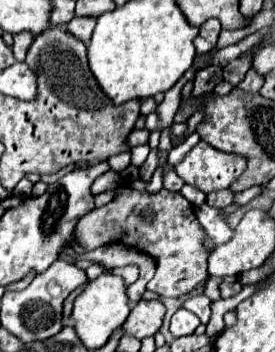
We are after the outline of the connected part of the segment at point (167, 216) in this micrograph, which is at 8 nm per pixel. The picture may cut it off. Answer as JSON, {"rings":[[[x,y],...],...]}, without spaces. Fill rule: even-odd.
{"rings":[[[128,183],[116,187],[116,197],[100,207],[86,213],[72,233],[74,241],[84,251],[94,251],[102,245],[122,243],[156,261],[156,275],[150,279],[148,289],[160,297],[180,297],[192,293],[198,285],[210,279],[208,257],[214,249],[206,247],[206,231],[200,225],[194,205],[180,193],[160,189],[158,193],[136,191]]]}

